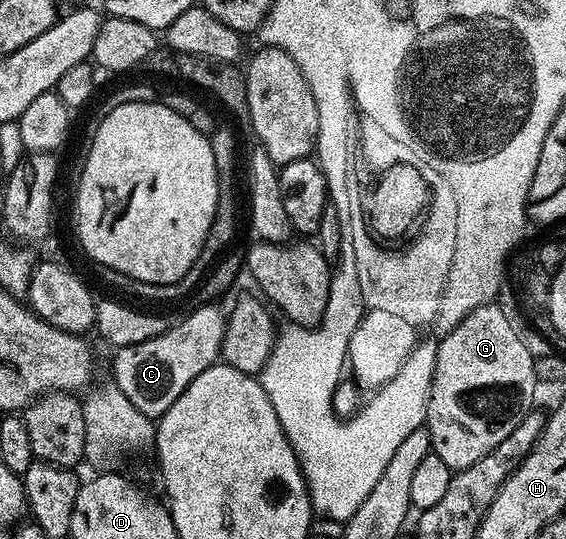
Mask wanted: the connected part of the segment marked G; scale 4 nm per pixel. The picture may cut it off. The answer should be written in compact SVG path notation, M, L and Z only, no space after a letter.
M494 302L472 310L472 314L463 318L452 331L439 341L438 350L434 353L434 373L432 374L430 393L426 399L424 427L430 431L430 447L433 455L440 457L444 461L444 466L457 470L472 466L472 462L480 462L480 458L484 458L484 454L496 450L496 446L500 446L500 442L504 442L504 438L508 438L508 434L512 434L512 430L516 430L516 426L520 426L522 419L535 407L534 388L539 387L538 379L534 373L535 359L536 357L532 354L528 354L528 346L524 346L524 342L520 342L520 334L516 334L516 330L512 330L508 318L504 318L504 310L500 310L497 303Z

